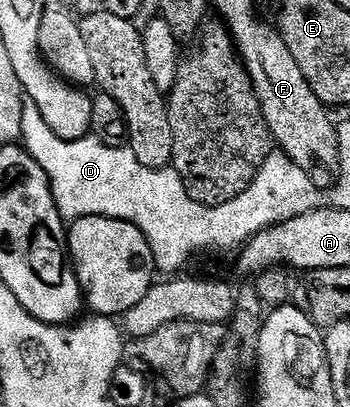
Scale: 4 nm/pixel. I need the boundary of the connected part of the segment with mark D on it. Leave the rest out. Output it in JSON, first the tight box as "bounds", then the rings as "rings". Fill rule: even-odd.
{"bounds":[22,100,314,274],"rings":[[[33,100],[24,101],[22,126],[27,133],[22,140],[23,147],[47,174],[65,221],[79,220],[82,216],[109,216],[138,226],[156,253],[157,269],[168,272],[164,274],[179,273],[176,271],[186,267],[195,252],[217,248],[220,252],[239,253],[263,228],[286,222],[314,207],[311,194],[300,192],[300,167],[279,150],[271,152],[254,182],[238,198],[209,206],[190,198],[175,168],[142,166],[131,147],[111,148],[95,138],[63,140],[49,134]]]}

